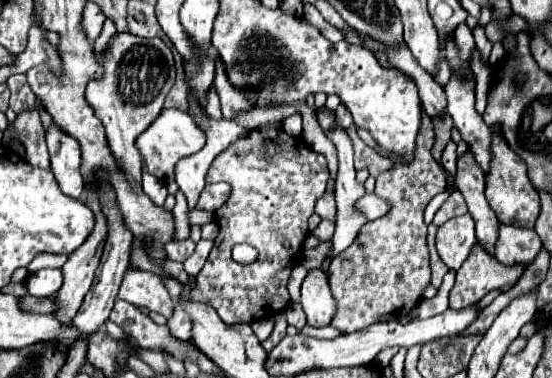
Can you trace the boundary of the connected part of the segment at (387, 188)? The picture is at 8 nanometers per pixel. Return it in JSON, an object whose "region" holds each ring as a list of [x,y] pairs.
{"region":[[[422,112],[422,130],[418,134],[414,162],[408,166],[396,164],[376,178],[376,196],[388,200],[388,214],[366,222],[362,232],[358,232],[358,240],[354,240],[348,250],[340,252],[330,262],[326,276],[336,300],[336,314],[330,326],[338,328],[340,332],[354,332],[374,322],[406,318],[408,312],[422,300],[424,290],[430,286],[424,208],[438,192],[446,188],[444,172],[430,154],[432,142],[432,120]]]}

